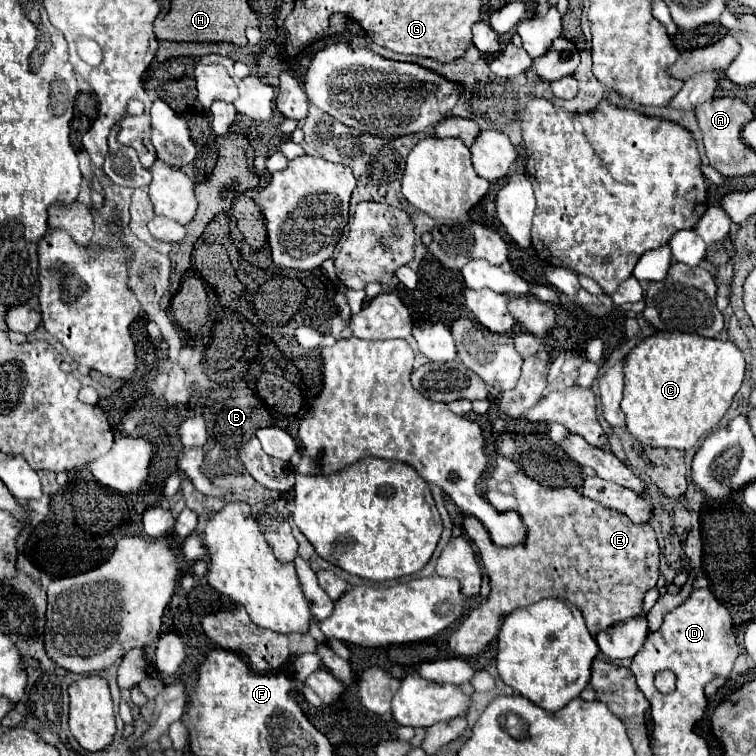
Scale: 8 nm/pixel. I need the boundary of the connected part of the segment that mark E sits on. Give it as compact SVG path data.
M516 474L510 480L514 484L514 498L518 500L518 512L520 518L524 520L526 526L526 540L516 546L496 546L492 544L492 538L488 530L480 524L478 518L466 515L462 522L462 527L478 546L482 564L490 576L490 598L488 602L482 602L480 606L474 608L468 618L458 626L458 630L452 632L450 636L450 648L458 656L476 656L482 648L486 648L498 634L504 618L522 606L534 604L542 598L558 596L574 606L580 608L580 612L586 618L586 626L592 636L596 636L600 630L608 628L610 624L634 618L642 612L642 600L644 594L656 586L656 580L660 576L658 572L658 558L660 558L660 548L656 542L656 532L652 530L650 524L634 524L628 520L628 516L604 508L596 504L594 500L578 494L574 488L560 488L560 490L546 490L538 482L530 480L524 474Z

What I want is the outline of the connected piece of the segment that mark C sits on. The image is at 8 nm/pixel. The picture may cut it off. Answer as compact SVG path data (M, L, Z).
M656 332L640 340L624 358L624 398L622 410L626 414L628 432L650 448L690 450L706 436L726 414L744 380L744 354L728 340L704 338L698 334Z

